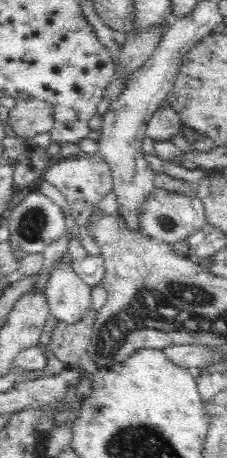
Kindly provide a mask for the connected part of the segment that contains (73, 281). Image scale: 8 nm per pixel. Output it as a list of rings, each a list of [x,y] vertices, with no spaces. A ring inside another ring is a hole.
[[[59,259],[48,273],[45,295],[50,313],[57,321],[75,325],[85,317],[91,303],[91,289],[73,269],[72,263]]]

